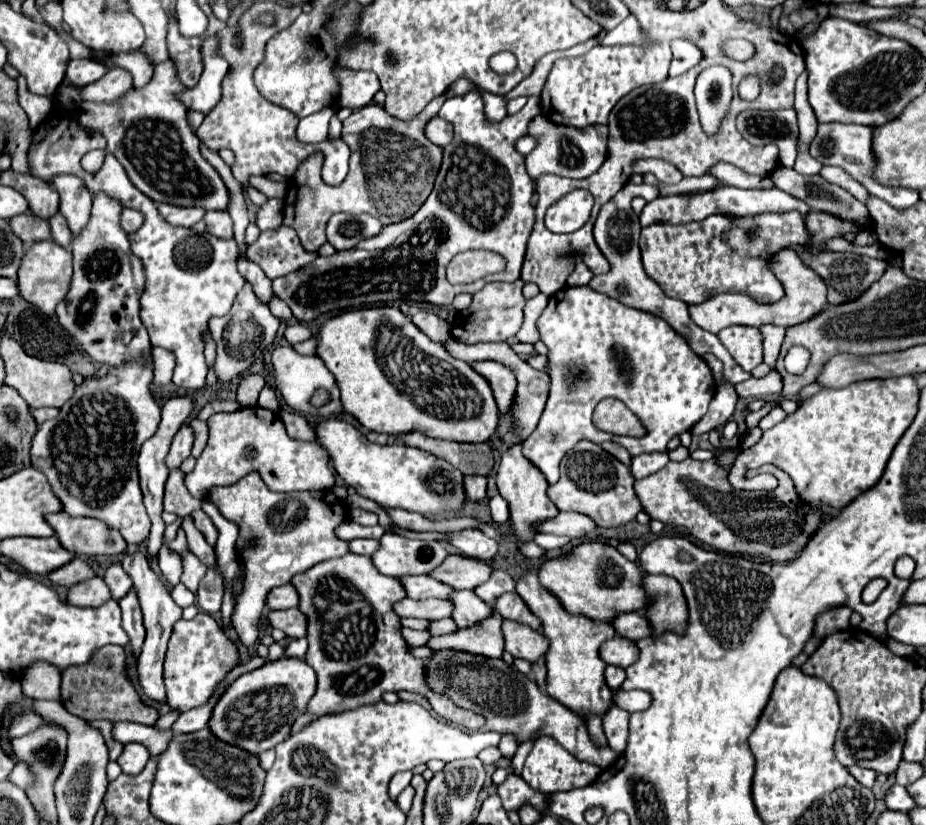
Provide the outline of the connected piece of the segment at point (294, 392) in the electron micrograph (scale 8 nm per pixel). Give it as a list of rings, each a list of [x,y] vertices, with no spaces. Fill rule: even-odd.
[[[291,346],[275,348],[273,350],[273,372],[271,374],[275,378],[275,388],[281,392],[285,404],[289,408],[293,408],[295,412],[307,414],[315,420],[333,418],[333,416],[339,416],[339,414],[345,412],[343,404],[341,404],[341,398],[339,398],[339,390],[337,390],[337,380],[327,370],[327,366],[323,364],[323,360],[319,356],[301,356]],[[317,388],[325,388],[325,390],[331,392],[331,402],[325,408],[311,408],[311,404],[309,404],[309,398],[311,398],[313,390],[317,390]]]

